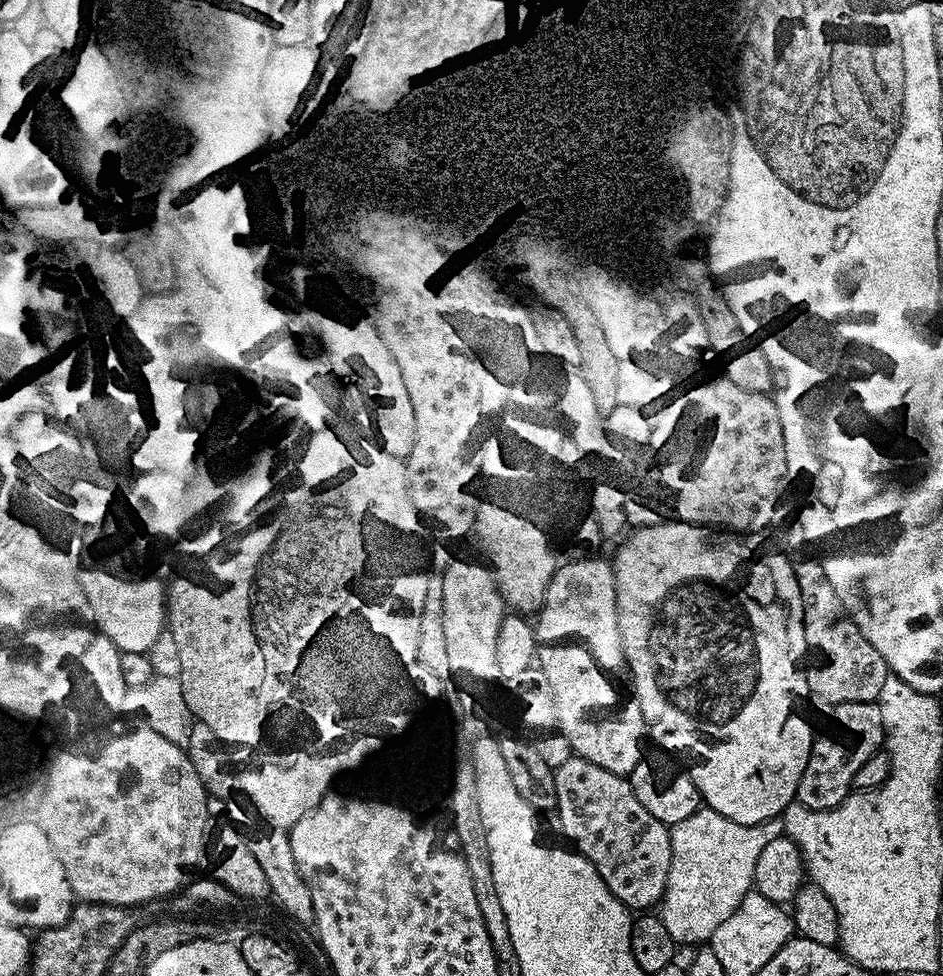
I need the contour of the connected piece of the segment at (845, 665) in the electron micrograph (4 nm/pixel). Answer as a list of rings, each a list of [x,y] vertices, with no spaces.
[[[812,556],[795,557],[792,569],[802,594],[802,618],[808,648],[805,676],[809,691],[833,706],[852,701],[875,703],[890,681],[888,663],[858,630],[846,606],[842,606],[842,598],[838,598],[834,586],[830,586],[830,578],[826,578],[824,565],[817,557],[816,560]]]

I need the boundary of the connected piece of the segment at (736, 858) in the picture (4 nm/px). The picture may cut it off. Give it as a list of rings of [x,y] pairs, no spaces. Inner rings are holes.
[[[707,806],[671,825],[670,874],[666,874],[666,890],[658,905],[658,915],[677,946],[698,946],[711,941],[714,930],[718,930],[718,926],[738,910],[738,902],[753,891],[754,865],[762,849],[782,835],[783,819],[743,824]]]

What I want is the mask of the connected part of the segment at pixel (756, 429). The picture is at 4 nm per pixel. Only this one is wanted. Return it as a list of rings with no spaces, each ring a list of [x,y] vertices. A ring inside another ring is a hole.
[[[694,362],[684,365],[679,374],[676,374],[676,381],[670,394],[651,411],[648,432],[644,435],[644,443],[635,449],[634,455],[627,461],[626,468],[628,468],[628,473],[624,476],[622,491],[624,493],[625,518],[629,525],[643,526],[659,524],[662,520],[681,520],[691,524],[715,526],[717,529],[731,530],[737,534],[763,534],[768,538],[777,536],[781,540],[779,543],[783,549],[788,552],[798,550],[802,546],[805,547],[804,532],[794,519],[794,492],[788,479],[786,450],[782,442],[782,422],[778,422],[776,401],[771,395],[748,392],[742,386],[734,385],[729,378],[721,374],[705,378]]]

